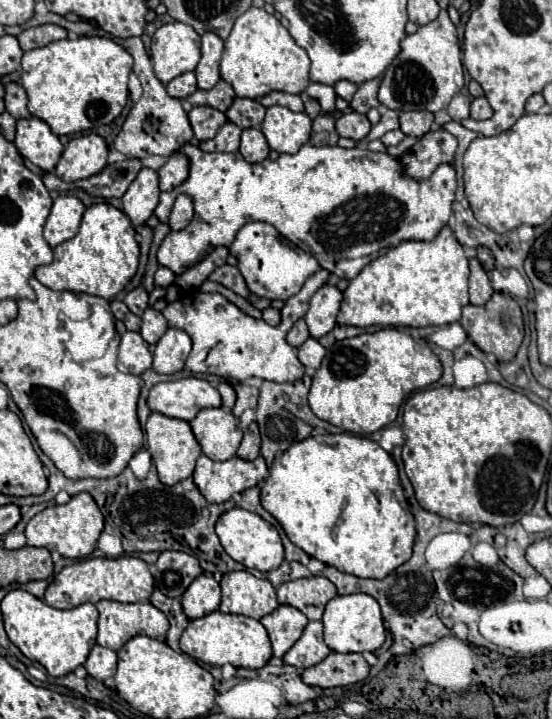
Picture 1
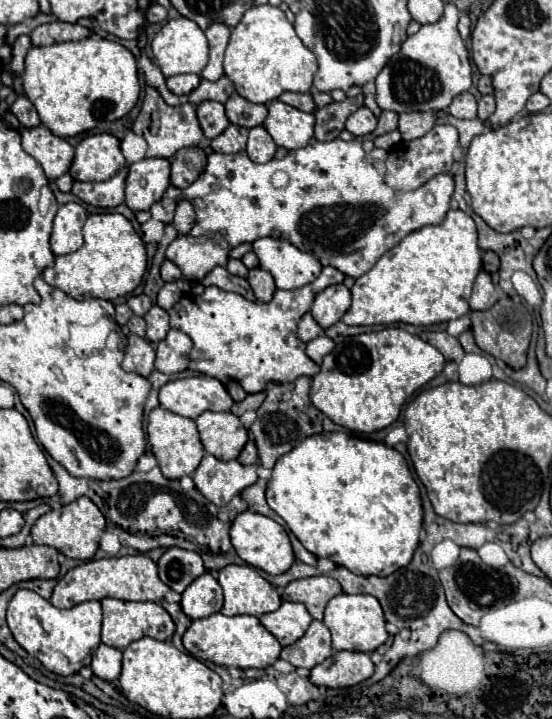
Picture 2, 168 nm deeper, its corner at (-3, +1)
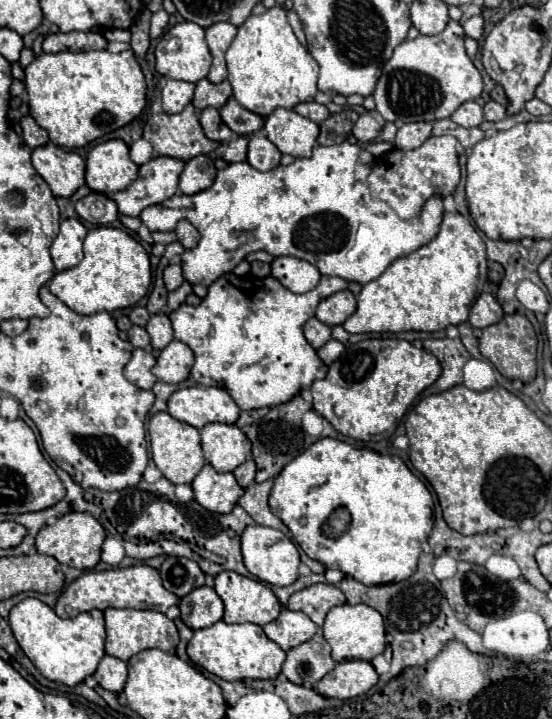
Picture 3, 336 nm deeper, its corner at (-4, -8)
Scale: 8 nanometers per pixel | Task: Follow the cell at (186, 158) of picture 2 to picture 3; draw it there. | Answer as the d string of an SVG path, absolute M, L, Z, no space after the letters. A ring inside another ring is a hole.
M196 156L186 162L184 172L180 176L180 190L184 194L196 194L214 184L216 166L208 156Z

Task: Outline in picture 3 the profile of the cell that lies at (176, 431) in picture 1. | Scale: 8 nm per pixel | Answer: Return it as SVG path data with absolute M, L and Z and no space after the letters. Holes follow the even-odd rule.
M158 412L150 418L148 434L150 434L152 458L158 466L158 470L172 484L190 484L204 466L204 454L200 448L200 432L194 426L172 418L168 412Z

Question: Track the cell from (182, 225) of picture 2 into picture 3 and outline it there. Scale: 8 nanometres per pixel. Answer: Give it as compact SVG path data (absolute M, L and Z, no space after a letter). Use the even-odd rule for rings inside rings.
M182 220L182 222L178 222L176 236L178 236L180 244L182 244L186 250L194 248L194 246L198 244L198 240L200 240L200 234L198 234L198 230L196 230L196 228L194 228L194 226L192 226L188 220Z

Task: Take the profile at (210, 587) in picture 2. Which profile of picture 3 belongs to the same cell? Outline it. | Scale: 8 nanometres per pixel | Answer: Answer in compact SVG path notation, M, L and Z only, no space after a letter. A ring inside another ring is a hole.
M202 586L192 590L188 596L184 596L178 604L182 612L182 620L188 628L200 630L206 626L212 626L214 622L222 620L224 604L214 588Z

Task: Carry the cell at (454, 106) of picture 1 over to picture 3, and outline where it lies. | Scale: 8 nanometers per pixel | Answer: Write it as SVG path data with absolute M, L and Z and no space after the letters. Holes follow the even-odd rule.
M464 102L450 118L452 118L458 126L474 128L474 126L480 126L480 124L482 124L484 112L482 112L482 106L480 106L480 104L476 104L476 102Z

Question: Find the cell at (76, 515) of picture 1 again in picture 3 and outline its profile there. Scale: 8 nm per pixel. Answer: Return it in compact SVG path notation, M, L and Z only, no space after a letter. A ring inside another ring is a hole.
M68 512L60 516L52 526L46 526L36 536L36 550L40 554L56 558L60 564L68 564L78 570L92 570L100 562L100 548L106 534L100 522L88 512Z

